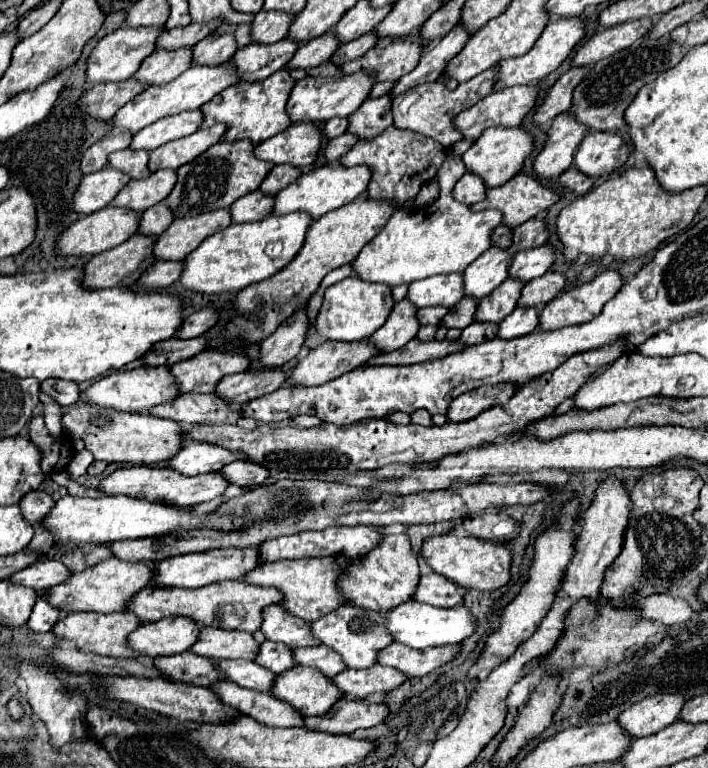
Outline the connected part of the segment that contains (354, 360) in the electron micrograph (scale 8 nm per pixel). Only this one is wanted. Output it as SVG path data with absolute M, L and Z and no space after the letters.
M326 341L308 351L304 359L300 359L286 383L288 385L322 385L332 381L360 365L364 365L370 357L376 355L376 349L364 341Z

